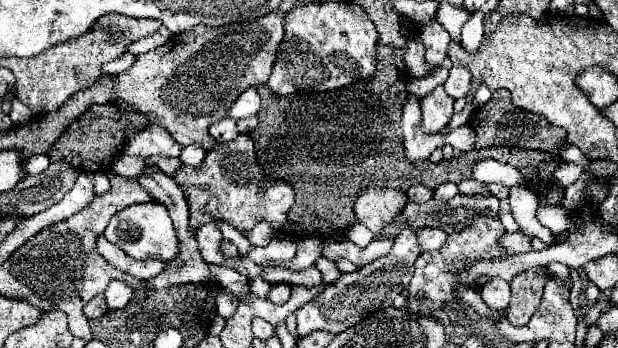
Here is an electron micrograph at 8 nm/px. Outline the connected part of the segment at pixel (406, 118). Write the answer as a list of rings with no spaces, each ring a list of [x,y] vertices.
[[[408,96],[402,114],[402,136],[404,136],[404,152],[406,158],[412,162],[428,160],[434,148],[444,146],[444,138],[440,134],[424,134],[420,128],[422,114],[420,114],[420,98]]]

